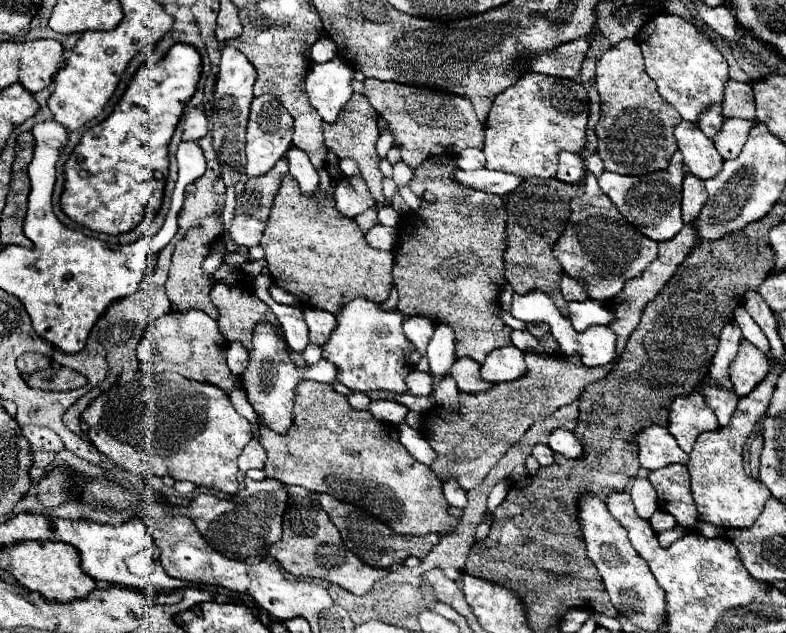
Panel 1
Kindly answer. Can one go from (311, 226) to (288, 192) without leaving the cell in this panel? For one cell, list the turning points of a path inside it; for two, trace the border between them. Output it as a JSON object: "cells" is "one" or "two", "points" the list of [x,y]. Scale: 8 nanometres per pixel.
{"cells":"one","points":[[288,215]]}

